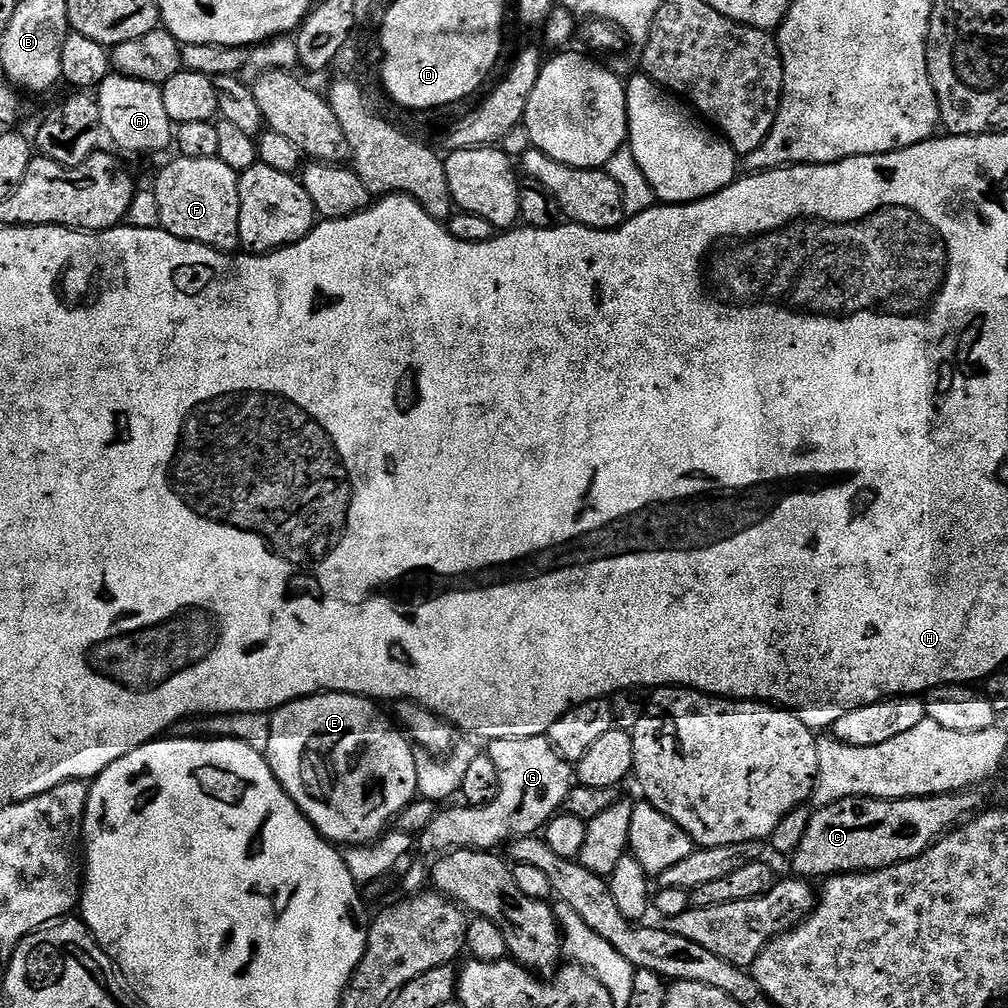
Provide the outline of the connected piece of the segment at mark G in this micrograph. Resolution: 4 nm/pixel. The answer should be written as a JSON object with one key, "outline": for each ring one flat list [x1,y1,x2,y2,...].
{"outline":[[547,735,517,740,493,740,486,755,498,766,500,789,494,802,481,808,459,806,437,811,434,822,419,833,418,844,424,848,455,850,478,848,496,850,523,836,537,835,564,807,564,799,574,787,574,768,562,759]]}

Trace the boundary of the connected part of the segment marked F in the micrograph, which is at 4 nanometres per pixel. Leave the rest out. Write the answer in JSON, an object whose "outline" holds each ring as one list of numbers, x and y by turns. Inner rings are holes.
{"outline":[[175,158,156,176,154,191,158,198,160,227,174,238,205,244,220,252,235,253,240,248,240,177,233,168,226,166,219,158]]}

